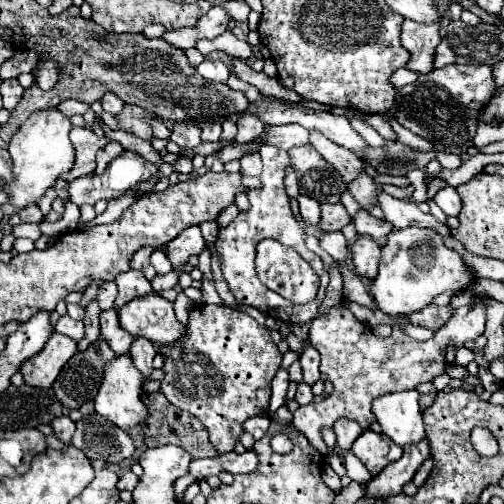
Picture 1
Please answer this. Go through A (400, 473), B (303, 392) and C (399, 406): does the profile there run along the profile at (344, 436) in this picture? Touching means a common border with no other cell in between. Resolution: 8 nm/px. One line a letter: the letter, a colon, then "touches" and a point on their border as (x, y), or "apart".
A: apart
B: apart
C: apart

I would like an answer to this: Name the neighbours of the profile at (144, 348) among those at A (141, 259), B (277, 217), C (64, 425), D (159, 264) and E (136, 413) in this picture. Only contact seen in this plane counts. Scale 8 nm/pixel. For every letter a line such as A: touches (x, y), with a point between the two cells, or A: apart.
A: apart
B: apart
C: apart
D: apart
E: touches (136, 367)

